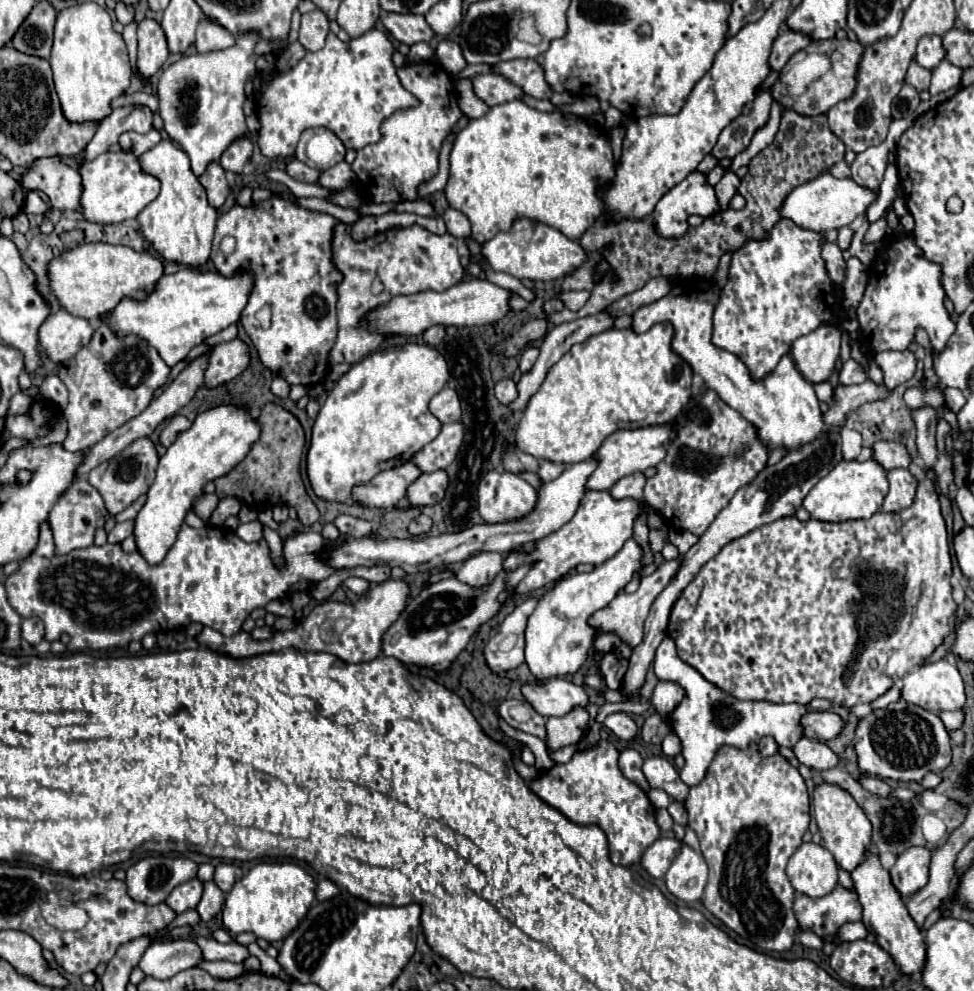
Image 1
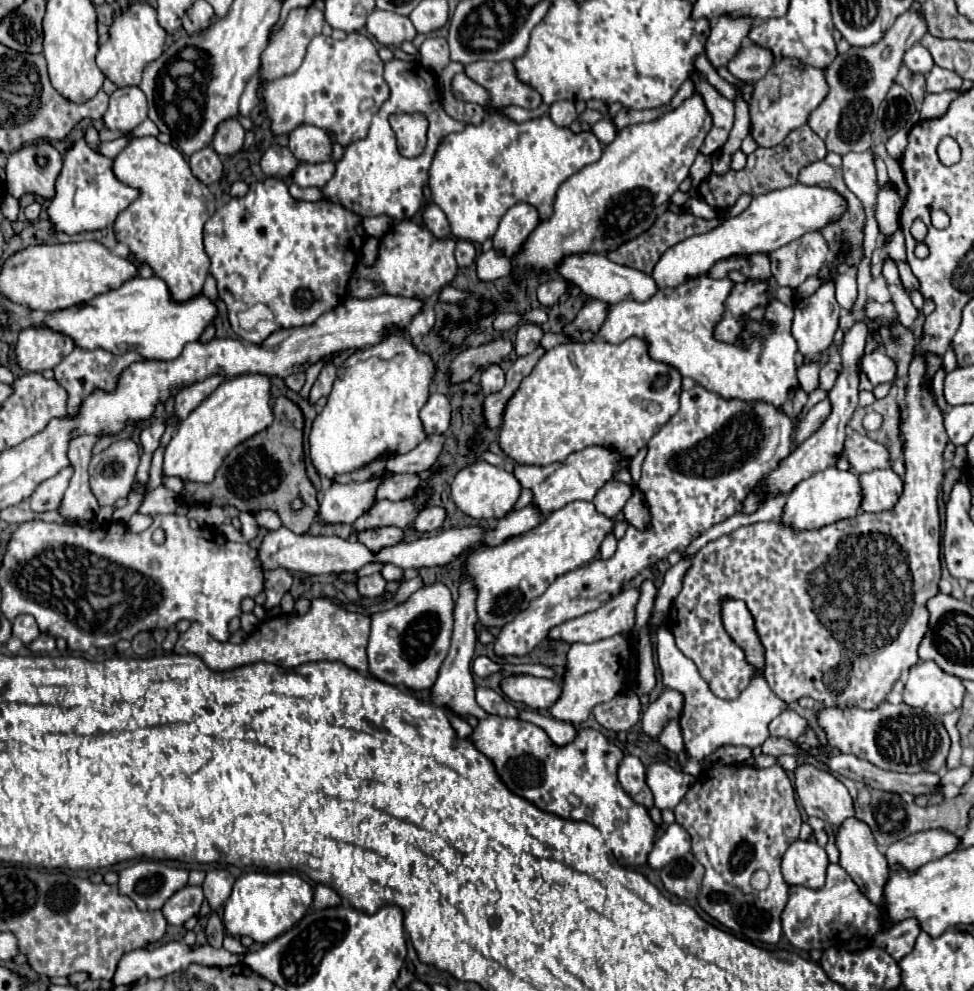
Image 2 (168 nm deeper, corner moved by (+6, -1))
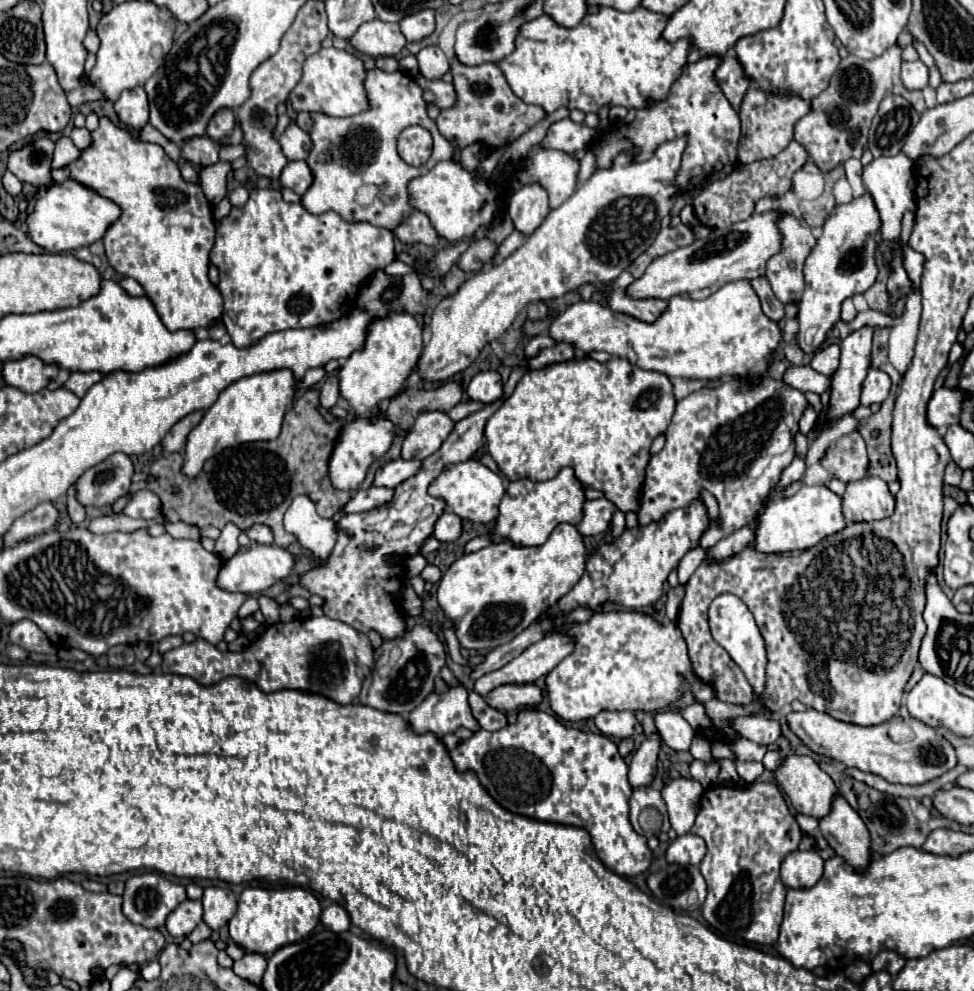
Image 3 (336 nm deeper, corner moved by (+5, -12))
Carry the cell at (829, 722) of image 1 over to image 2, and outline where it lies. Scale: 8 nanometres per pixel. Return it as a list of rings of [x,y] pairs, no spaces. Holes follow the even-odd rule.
[[[793,710],[781,712],[781,714],[769,724],[771,736],[781,736],[781,738],[789,738],[789,740],[797,740],[801,734],[805,734],[807,728],[809,728],[807,720],[801,718],[801,716],[799,716],[797,712],[793,712]]]

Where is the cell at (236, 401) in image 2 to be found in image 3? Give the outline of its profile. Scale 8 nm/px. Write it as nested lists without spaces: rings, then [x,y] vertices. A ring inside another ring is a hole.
[[[290,369],[266,371],[250,377],[242,377],[228,385],[216,399],[216,403],[204,411],[204,419],[188,435],[184,449],[184,473],[196,477],[206,459],[218,455],[226,447],[234,447],[250,441],[270,441],[278,437],[286,407],[294,401],[296,379]]]

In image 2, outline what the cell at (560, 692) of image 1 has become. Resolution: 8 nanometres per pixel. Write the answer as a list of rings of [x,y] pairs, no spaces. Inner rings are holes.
[[[525,674],[503,678],[501,690],[513,702],[521,702],[531,710],[549,710],[561,698],[561,686],[557,682]]]

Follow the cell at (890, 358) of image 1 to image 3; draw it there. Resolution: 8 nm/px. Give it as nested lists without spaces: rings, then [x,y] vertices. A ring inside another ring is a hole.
[[[870,369],[862,383],[860,405],[870,407],[872,403],[882,403],[886,401],[888,393],[890,393],[890,377],[880,369]]]

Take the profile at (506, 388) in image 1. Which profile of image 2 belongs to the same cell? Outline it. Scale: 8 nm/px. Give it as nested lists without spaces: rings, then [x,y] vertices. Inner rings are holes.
[[[493,364],[487,370],[483,370],[483,374],[481,374],[481,388],[483,388],[485,394],[495,394],[503,386],[505,386],[505,372],[499,366]]]

